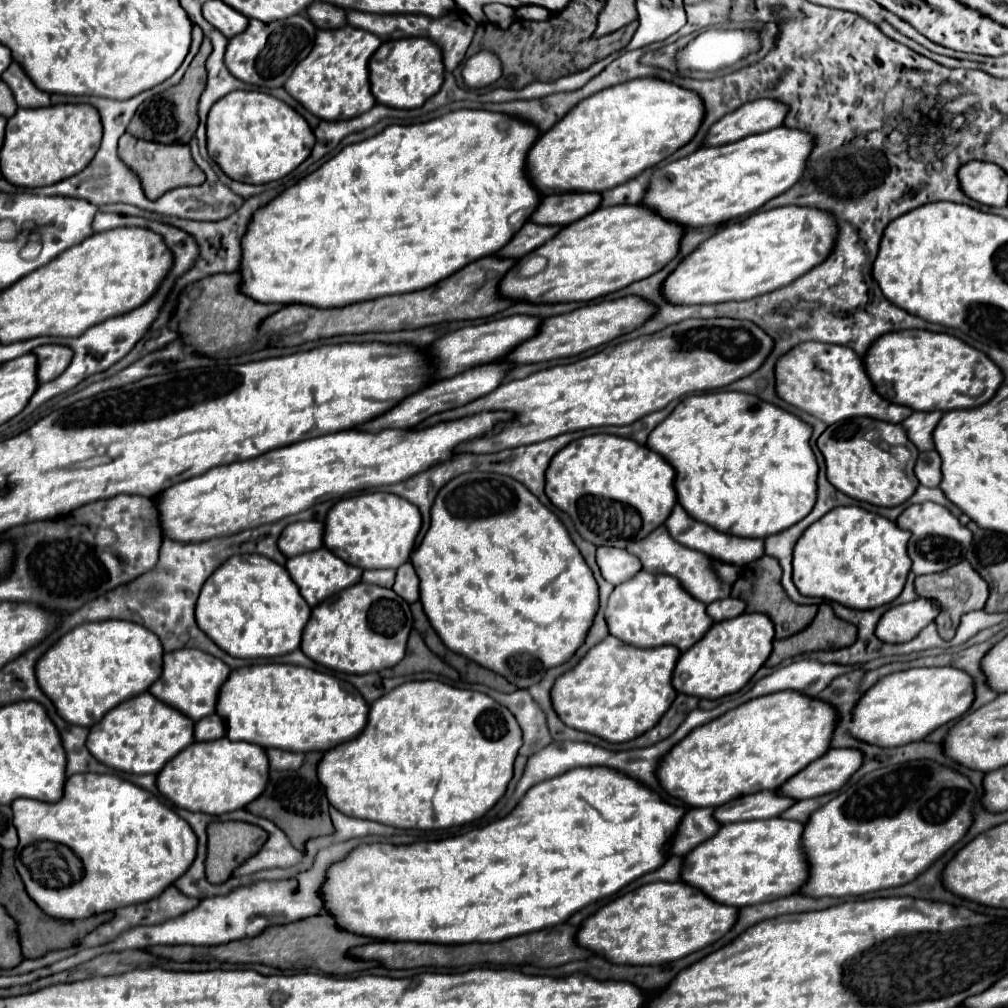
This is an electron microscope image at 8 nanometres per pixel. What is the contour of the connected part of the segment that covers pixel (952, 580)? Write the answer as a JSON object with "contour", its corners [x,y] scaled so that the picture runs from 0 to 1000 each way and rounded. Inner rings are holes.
{"contour":[[[953,557],[949,561],[945,561],[945,564],[939,564],[938,568],[926,568],[926,570],[916,570],[916,572],[910,572],[908,574],[908,588],[912,592],[918,592],[918,594],[928,594],[932,596],[934,600],[934,608],[930,610],[928,618],[930,618],[930,626],[936,634],[943,634],[947,630],[947,624],[951,620],[951,614],[955,608],[961,608],[961,606],[969,606],[969,604],[975,604],[977,596],[979,596],[979,578],[967,568],[967,564],[959,559],[959,557]]]}

